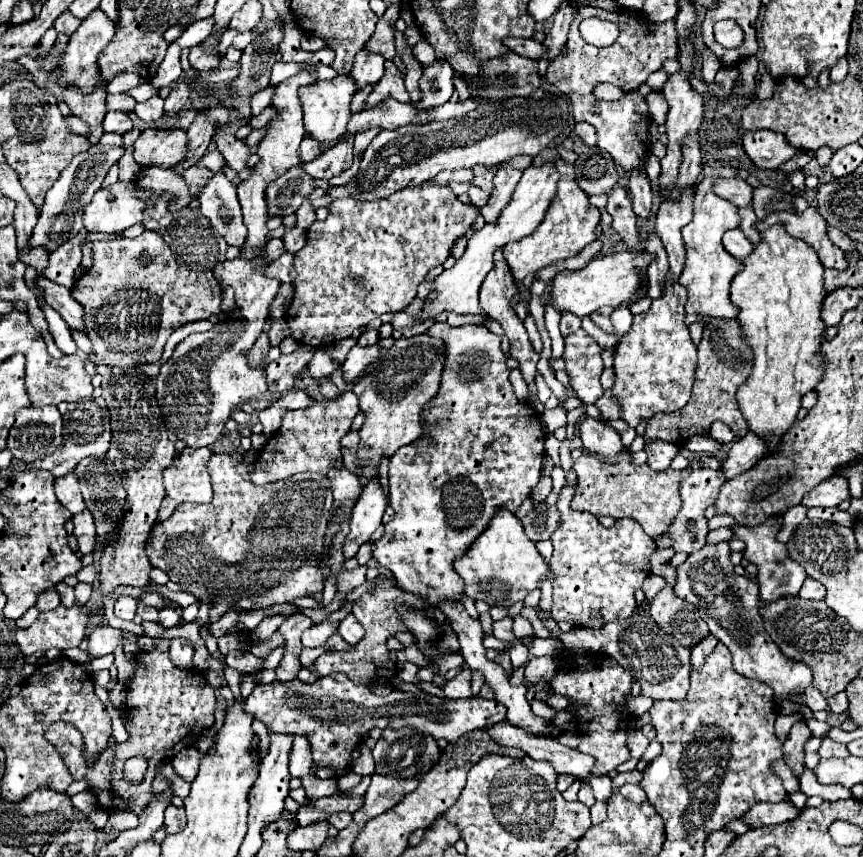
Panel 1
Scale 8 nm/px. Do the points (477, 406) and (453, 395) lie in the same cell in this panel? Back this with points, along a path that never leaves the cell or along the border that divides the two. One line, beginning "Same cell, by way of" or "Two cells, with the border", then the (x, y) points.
Same cell, by way of (466, 399)

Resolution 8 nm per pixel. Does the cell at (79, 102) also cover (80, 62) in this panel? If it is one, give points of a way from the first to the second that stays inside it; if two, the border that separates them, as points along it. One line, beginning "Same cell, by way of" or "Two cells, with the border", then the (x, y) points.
Two cells, with the border (60, 88), (69, 85), (76, 85), (81, 90), (81, 93), (89, 94), (92, 93), (98, 86), (105, 85)

